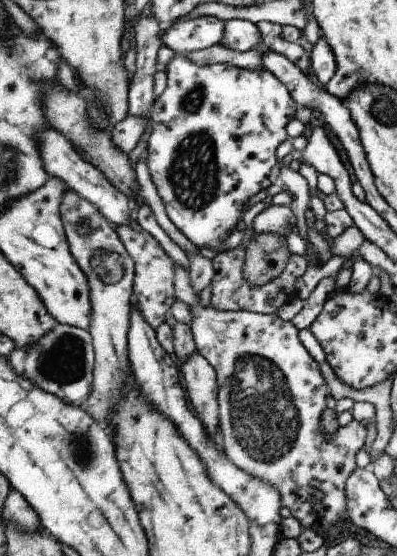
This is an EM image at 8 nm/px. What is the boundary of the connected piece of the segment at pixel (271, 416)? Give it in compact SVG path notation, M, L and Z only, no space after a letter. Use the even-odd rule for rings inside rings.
M177 264L177 279L176 289L178 299L185 302L191 307L194 319L192 328L194 329L194 336L199 348L199 352L203 354L218 371L218 382L220 385L220 427L224 435L224 451L226 454L238 465L241 469L247 470L247 473L254 475L256 478L261 478L263 481L269 482L275 489L278 489L283 496L285 506L291 510L293 517L299 519L306 530L313 530L320 533L326 538L334 531L336 526L349 527L350 523L349 513L350 504L348 501L348 481L355 473L355 455L359 453L359 449L363 449L365 445L365 437L367 431L357 420L353 424L343 426L334 434L328 434L324 430L324 413L328 410L327 401L331 397L331 386L325 375L321 373L321 365L317 359L309 353L309 349L303 345L301 337L299 337L299 328L294 321L286 321L278 314L260 314L259 312L250 312L249 310L220 310L213 304L205 308L201 305L201 297L195 289L192 280L191 271L187 270L185 266Z

